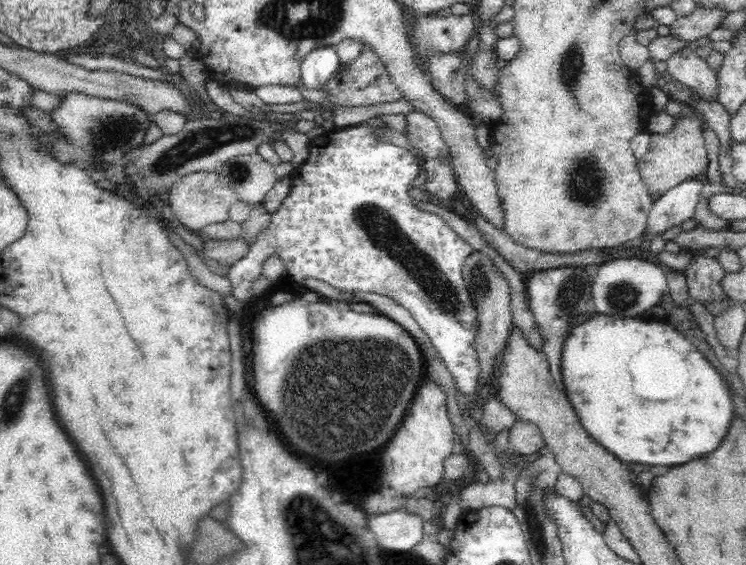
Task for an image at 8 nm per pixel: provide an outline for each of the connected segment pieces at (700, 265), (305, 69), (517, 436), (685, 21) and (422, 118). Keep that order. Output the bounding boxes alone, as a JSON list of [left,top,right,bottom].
[[685,255,728,303],[301,45,339,89],[508,419,545,456],[667,7,726,45],[407,111,449,161]]

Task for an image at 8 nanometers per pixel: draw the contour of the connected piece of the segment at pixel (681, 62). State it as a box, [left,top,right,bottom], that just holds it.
[666,47,717,102]

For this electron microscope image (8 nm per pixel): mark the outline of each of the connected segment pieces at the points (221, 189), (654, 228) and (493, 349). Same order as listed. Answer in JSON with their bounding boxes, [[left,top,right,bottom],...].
[[168,171,239,234],[644,171,709,242],[462,250,513,382]]

